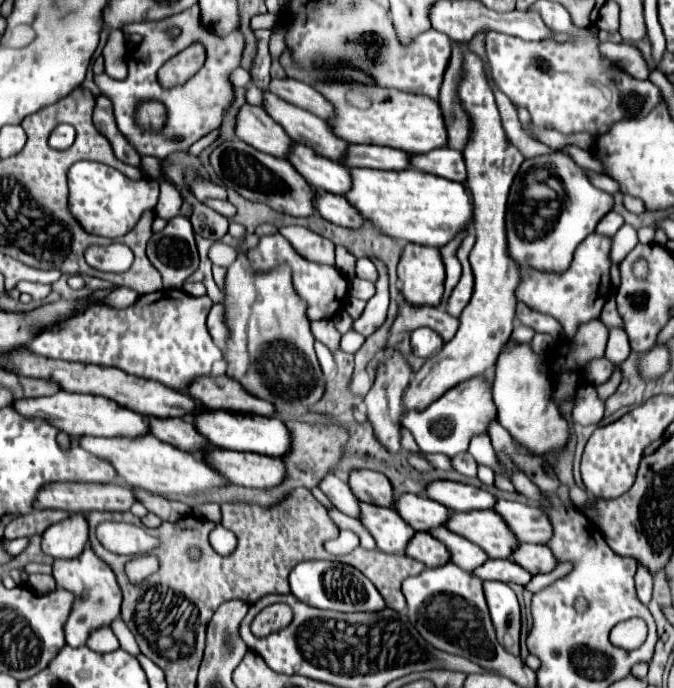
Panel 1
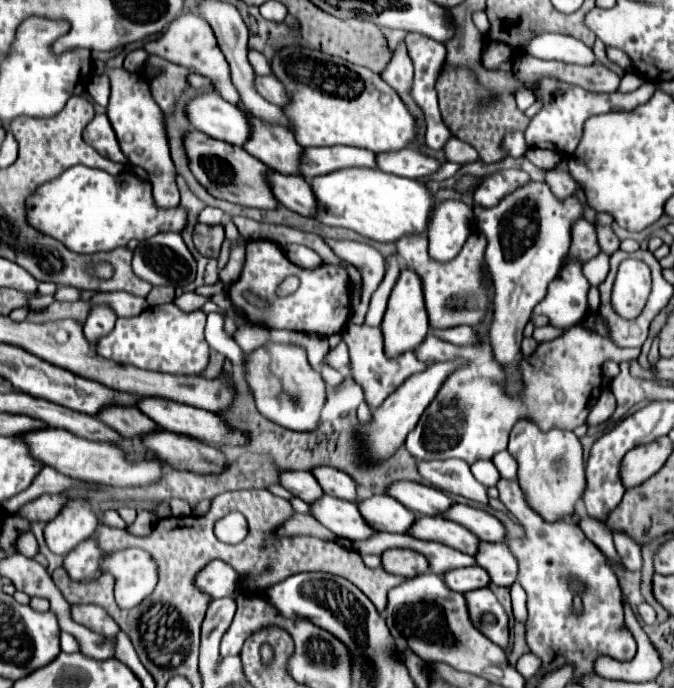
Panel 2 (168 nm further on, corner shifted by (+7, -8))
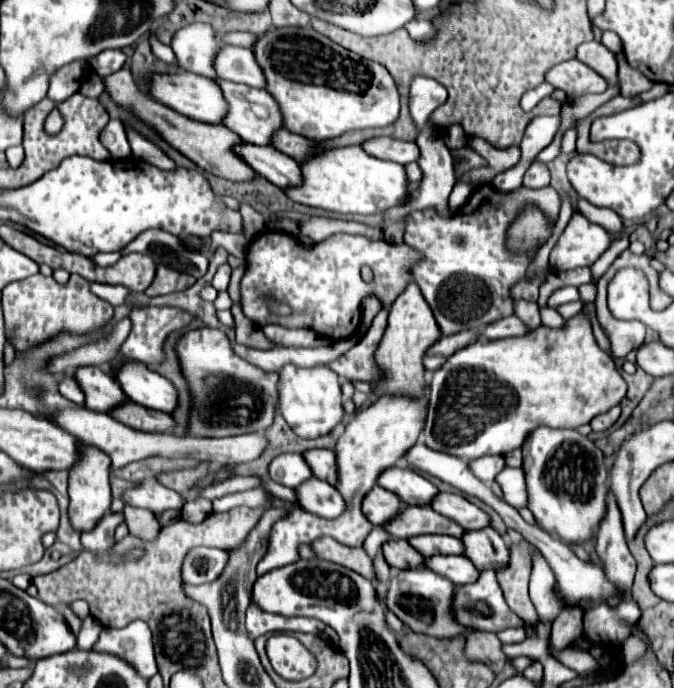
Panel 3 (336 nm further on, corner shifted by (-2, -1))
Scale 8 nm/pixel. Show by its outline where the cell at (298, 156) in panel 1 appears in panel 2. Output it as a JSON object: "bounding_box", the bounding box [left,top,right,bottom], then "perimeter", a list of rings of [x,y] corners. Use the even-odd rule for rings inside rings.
{"bounding_box":[245,116,305,176],"perimeter":[[[249,116],[249,122],[253,126],[253,134],[245,144],[245,150],[279,174],[301,176],[301,156],[305,150],[297,144],[293,132],[261,124],[261,120],[255,120],[253,116]]]}

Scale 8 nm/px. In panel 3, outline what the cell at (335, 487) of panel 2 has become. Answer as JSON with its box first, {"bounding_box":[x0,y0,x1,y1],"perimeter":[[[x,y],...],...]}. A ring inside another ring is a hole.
{"bounding_box":[302,449,336,485],"perimeter":[[[308,449],[302,453],[304,461],[308,461],[308,467],[316,479],[322,479],[330,485],[336,483],[336,455],[330,449]]]}

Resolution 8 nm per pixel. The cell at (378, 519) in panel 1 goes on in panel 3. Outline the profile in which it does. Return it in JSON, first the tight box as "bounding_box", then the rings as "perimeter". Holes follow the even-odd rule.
{"bounding_box":[296,477,346,519],"perimeter":[[[310,477],[306,479],[302,485],[298,485],[296,489],[296,499],[298,499],[298,505],[318,517],[326,517],[326,519],[334,519],[338,517],[346,503],[344,499],[340,497],[340,493],[328,485],[326,481],[320,481],[316,477]]]}

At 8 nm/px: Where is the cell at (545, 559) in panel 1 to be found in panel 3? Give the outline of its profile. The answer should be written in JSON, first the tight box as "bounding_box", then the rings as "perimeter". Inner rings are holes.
{"bounding_box":[462,527,508,571],"perimeter":[[[492,527],[466,531],[462,545],[466,545],[464,557],[468,557],[478,569],[498,571],[508,565],[508,547]]]}

